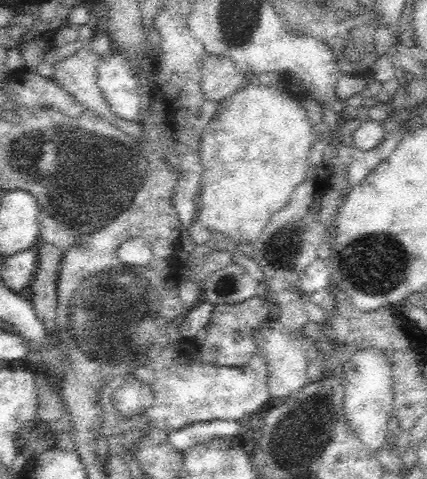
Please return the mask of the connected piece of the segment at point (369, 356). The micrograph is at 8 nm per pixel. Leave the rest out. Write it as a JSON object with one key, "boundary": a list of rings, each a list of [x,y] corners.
{"boundary":[[[368,348],[356,351],[336,370],[345,381],[343,406],[346,422],[362,444],[377,452],[388,442],[388,418],[394,412],[391,362],[380,348]]]}

